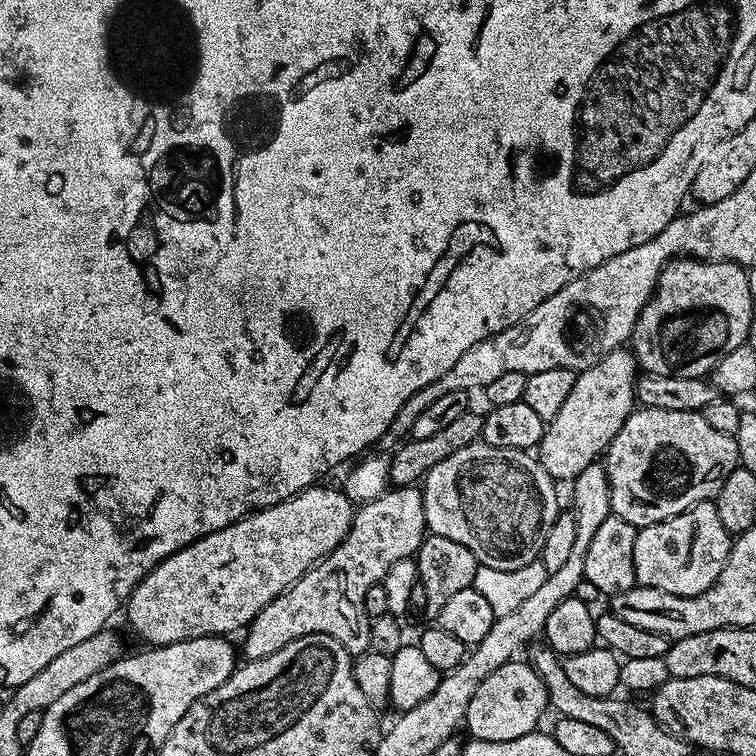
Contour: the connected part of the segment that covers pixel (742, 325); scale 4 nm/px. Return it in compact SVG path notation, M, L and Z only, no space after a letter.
M669 260L658 278L652 296L638 314L638 322L632 331L630 351L636 357L637 365L649 376L707 377L716 363L730 354L730 350L747 341L753 314L747 267L725 260Z

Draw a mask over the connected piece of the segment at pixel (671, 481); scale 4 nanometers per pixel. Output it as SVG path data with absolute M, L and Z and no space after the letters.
M640 406L628 415L622 430L614 434L602 463L610 482L611 515L630 522L639 530L715 498L718 490L722 490L722 482L726 482L728 475L738 467L740 459L736 437L711 428L701 413Z

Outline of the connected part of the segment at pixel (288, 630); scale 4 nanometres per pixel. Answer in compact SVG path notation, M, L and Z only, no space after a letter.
M389 487L378 498L359 505L352 517L352 525L342 543L320 563L306 573L298 582L294 582L270 606L266 606L253 618L244 636L242 656L245 661L258 658L270 658L274 650L282 650L286 642L294 642L294 638L302 638L306 634L330 634L330 638L338 638L342 646L353 657L361 656L369 651L370 617L366 614L366 590L370 586L381 583L384 575L394 566L394 562L413 559L416 551L422 546L426 535L426 514L424 513L424 493L419 487Z

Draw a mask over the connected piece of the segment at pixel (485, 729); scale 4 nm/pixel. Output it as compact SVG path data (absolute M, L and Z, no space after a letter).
M523 659L511 660L509 664L498 666L494 674L490 674L474 690L474 698L470 698L470 706L466 717L466 729L468 736L473 740L485 740L486 742L510 742L510 738L522 738L522 734L530 734L541 727L540 719L544 711L549 711L548 691L542 682L542 678L532 669L531 664Z

